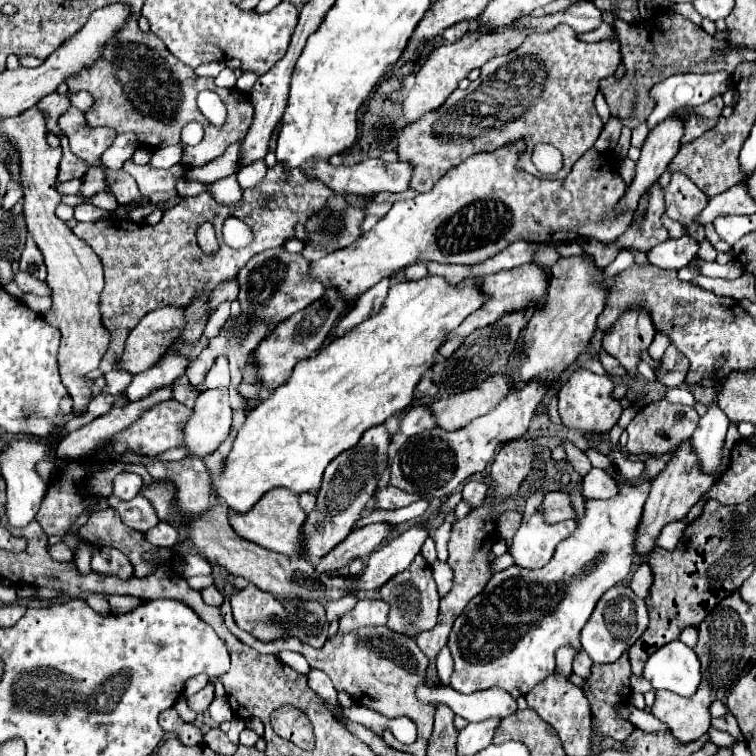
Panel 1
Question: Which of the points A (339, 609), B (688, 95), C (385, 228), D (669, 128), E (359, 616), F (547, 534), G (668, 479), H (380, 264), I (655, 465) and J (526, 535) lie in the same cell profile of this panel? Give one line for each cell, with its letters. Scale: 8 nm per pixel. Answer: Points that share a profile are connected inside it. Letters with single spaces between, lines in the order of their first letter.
A
B
C H
D
E
F J
G
I

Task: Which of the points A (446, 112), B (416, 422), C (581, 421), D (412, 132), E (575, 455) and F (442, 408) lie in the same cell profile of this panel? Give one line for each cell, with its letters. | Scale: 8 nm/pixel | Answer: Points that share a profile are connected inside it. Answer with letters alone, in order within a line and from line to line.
A D
B
C
E
F

